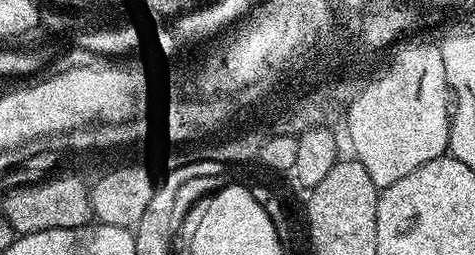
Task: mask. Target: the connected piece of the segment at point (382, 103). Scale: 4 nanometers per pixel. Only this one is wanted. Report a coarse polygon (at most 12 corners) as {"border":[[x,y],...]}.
{"border":[[405,40],[346,114],[377,190],[448,153],[440,47]]}

